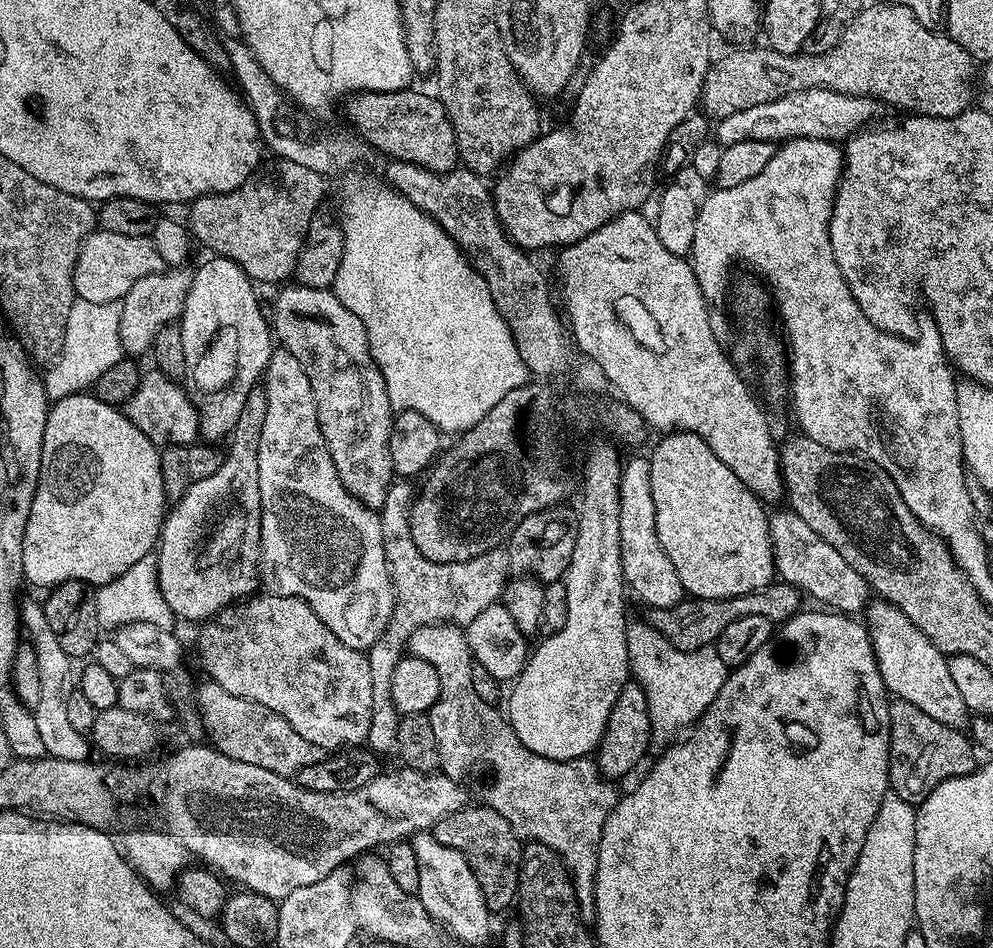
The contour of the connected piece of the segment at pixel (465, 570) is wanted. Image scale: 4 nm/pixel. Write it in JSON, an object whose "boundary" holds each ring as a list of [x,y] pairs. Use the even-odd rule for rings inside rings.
{"boundary":[[[404,478],[393,482],[386,494],[386,502],[378,509],[388,577],[396,589],[396,605],[382,638],[378,638],[378,642],[366,650],[370,662],[370,691],[374,693],[367,743],[371,751],[377,754],[391,753],[398,738],[401,714],[390,698],[390,678],[394,678],[394,666],[398,666],[405,656],[408,639],[414,630],[424,624],[437,622],[451,622],[457,626],[474,622],[474,618],[478,618],[486,606],[501,599],[509,575],[507,555],[500,550],[487,552],[466,562],[430,562],[430,558],[426,558],[422,550],[414,546],[414,538],[410,534],[408,519],[412,513],[414,488],[408,484],[411,483]]]}

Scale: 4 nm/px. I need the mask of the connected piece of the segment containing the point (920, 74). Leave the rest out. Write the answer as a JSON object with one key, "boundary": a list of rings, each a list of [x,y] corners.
{"boundary":[[[895,2],[888,4],[872,4],[869,3],[862,11],[856,15],[854,22],[850,22],[850,26],[846,26],[846,34],[842,34],[842,38],[838,42],[838,46],[834,46],[830,51],[809,56],[807,54],[782,54],[778,50],[761,46],[761,48],[748,48],[752,46],[740,46],[737,52],[732,52],[729,56],[724,56],[715,61],[712,67],[708,69],[704,85],[700,91],[699,107],[702,109],[703,115],[711,118],[713,121],[719,122],[730,118],[730,114],[738,114],[738,110],[750,110],[750,106],[762,106],[762,102],[774,102],[774,98],[786,98],[786,94],[798,94],[802,90],[814,90],[815,88],[829,88],[835,92],[841,92],[847,96],[870,96],[874,100],[880,101],[881,105],[888,106],[893,104],[896,108],[905,108],[905,113],[919,114],[921,116],[937,116],[938,118],[954,118],[958,114],[967,112],[972,100],[972,67],[974,61],[966,50],[962,50],[962,46],[958,46],[958,42],[954,42],[952,37],[943,31],[927,28],[922,26],[922,22],[918,22],[918,18],[914,18],[914,14],[910,14],[910,10],[906,10],[906,6],[898,6]]]}

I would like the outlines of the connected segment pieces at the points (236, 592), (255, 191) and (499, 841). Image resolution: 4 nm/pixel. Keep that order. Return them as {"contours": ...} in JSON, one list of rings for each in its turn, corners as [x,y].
{"contours":[[[[257,386],[254,390],[250,390],[250,398],[246,398],[246,406],[242,406],[242,414],[238,414],[238,422],[236,429],[233,430],[228,452],[224,456],[222,466],[218,466],[218,470],[214,470],[214,474],[210,474],[210,478],[202,478],[202,482],[194,482],[194,486],[190,486],[190,490],[186,490],[186,494],[181,500],[175,501],[167,509],[164,517],[164,524],[160,527],[160,539],[158,541],[158,551],[155,553],[156,565],[158,566],[158,586],[162,590],[162,598],[166,598],[166,606],[170,606],[173,617],[184,620],[197,620],[203,622],[212,619],[217,612],[228,607],[229,604],[236,603],[237,600],[243,600],[255,593],[260,580],[260,491],[258,490],[258,446],[262,438],[262,422],[266,422],[266,406],[270,399],[270,392],[267,387]]],[[[277,158],[269,160],[269,164],[268,161],[261,163],[252,177],[242,182],[242,186],[238,186],[238,190],[210,194],[191,201],[187,209],[189,212],[186,227],[191,239],[197,245],[205,244],[210,250],[209,253],[230,258],[247,274],[249,280],[253,282],[261,280],[264,284],[279,285],[287,281],[296,271],[296,263],[300,257],[304,239],[308,236],[310,222],[315,218],[316,213],[321,211],[323,205],[320,203],[324,200],[326,180],[314,170],[298,166],[295,162]]],[[[465,806],[456,812],[446,814],[430,830],[442,846],[450,846],[466,858],[470,870],[474,870],[474,878],[478,878],[478,886],[482,890],[482,898],[486,906],[493,912],[513,907],[520,886],[520,862],[522,859],[522,841],[515,830],[490,807],[471,808]]]]}

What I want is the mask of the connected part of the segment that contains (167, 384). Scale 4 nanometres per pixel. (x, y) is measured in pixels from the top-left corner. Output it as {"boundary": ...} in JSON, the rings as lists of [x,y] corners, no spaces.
{"boundary":[[[145,371],[138,382],[138,390],[129,398],[126,405],[126,415],[150,442],[157,446],[174,444],[195,444],[200,436],[200,412],[194,402],[188,397],[187,391],[180,388],[173,377],[162,371]]]}

